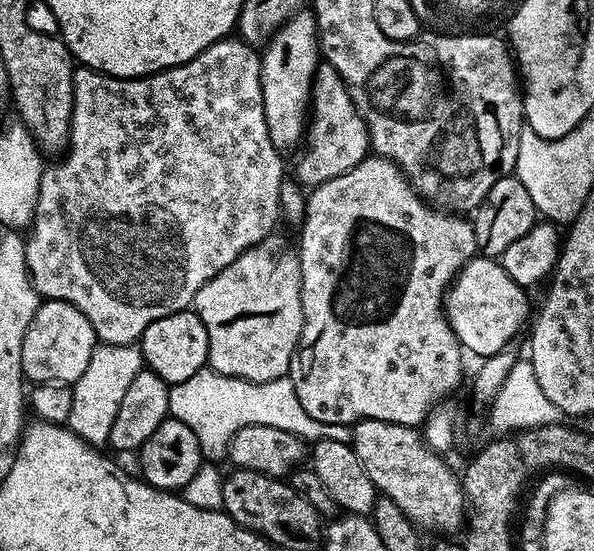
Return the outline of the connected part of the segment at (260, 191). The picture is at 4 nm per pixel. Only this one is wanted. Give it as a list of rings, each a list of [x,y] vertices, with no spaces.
[[[226,37],[220,39],[218,43],[211,44],[206,51],[199,53],[191,62],[184,63],[181,67],[173,67],[170,71],[159,71],[156,75],[147,75],[143,79],[117,79],[113,75],[103,75],[99,71],[92,71],[90,67],[78,66],[74,70],[73,121],[69,130],[69,145],[64,152],[63,158],[65,160],[62,163],[57,163],[54,167],[46,166],[41,172],[41,188],[37,198],[37,208],[33,214],[33,221],[28,228],[27,238],[25,239],[26,269],[34,290],[37,291],[42,300],[58,299],[59,301],[67,301],[71,305],[75,305],[75,309],[79,309],[79,313],[83,313],[83,317],[87,317],[87,321],[91,321],[91,325],[95,329],[95,333],[101,343],[110,343],[111,345],[136,344],[140,340],[141,334],[147,329],[147,325],[151,325],[151,321],[159,321],[159,317],[167,317],[171,313],[179,313],[186,310],[192,304],[195,293],[199,293],[199,289],[203,289],[203,285],[207,285],[207,281],[211,281],[211,277],[215,277],[223,269],[227,269],[227,265],[231,265],[231,261],[235,261],[235,257],[239,257],[247,249],[251,249],[255,244],[267,238],[267,236],[274,234],[276,227],[273,226],[279,223],[281,219],[279,193],[281,192],[281,184],[286,182],[287,175],[285,175],[284,165],[281,164],[281,159],[283,159],[282,152],[278,151],[275,144],[271,141],[271,133],[267,127],[263,85],[261,84],[261,55],[253,51],[256,50],[246,43],[244,39],[240,37]]]

